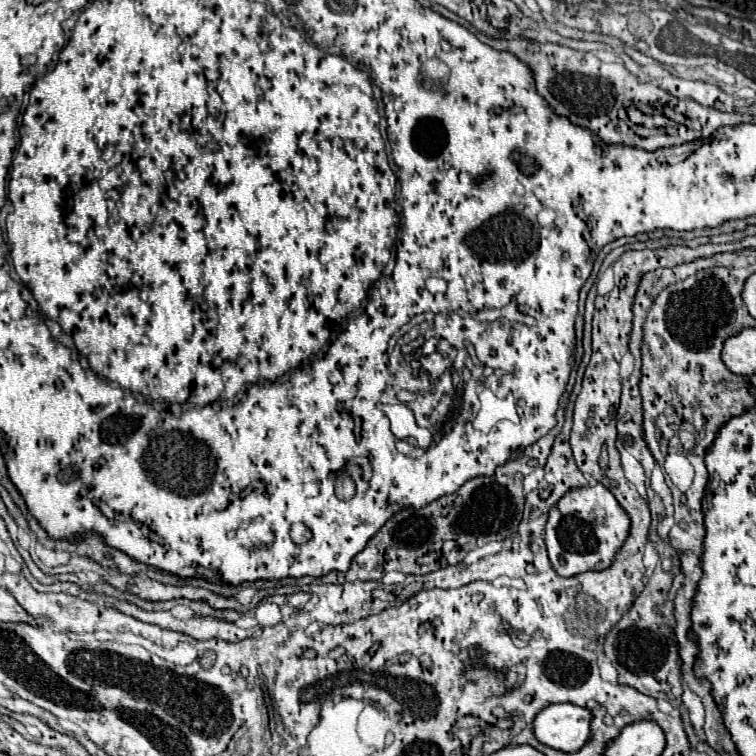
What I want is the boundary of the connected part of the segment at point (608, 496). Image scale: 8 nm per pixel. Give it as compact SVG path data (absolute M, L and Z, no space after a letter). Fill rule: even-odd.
M604 484L570 490L552 510L546 524L546 548L554 570L560 576L576 576L588 570L606 570L616 556L616 550L628 538L630 518L618 504L614 494Z

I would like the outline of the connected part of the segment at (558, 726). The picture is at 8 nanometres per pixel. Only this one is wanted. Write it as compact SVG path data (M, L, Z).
M552 704L534 720L536 738L562 752L576 752L592 736L592 712L576 704Z

